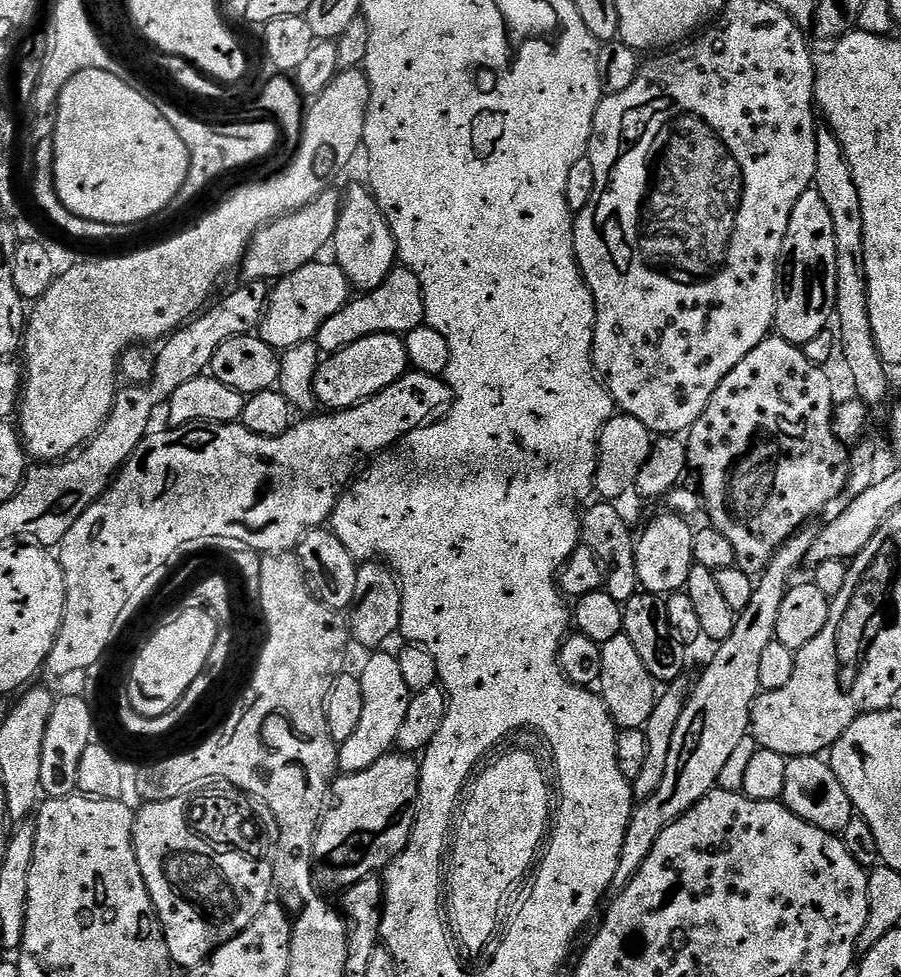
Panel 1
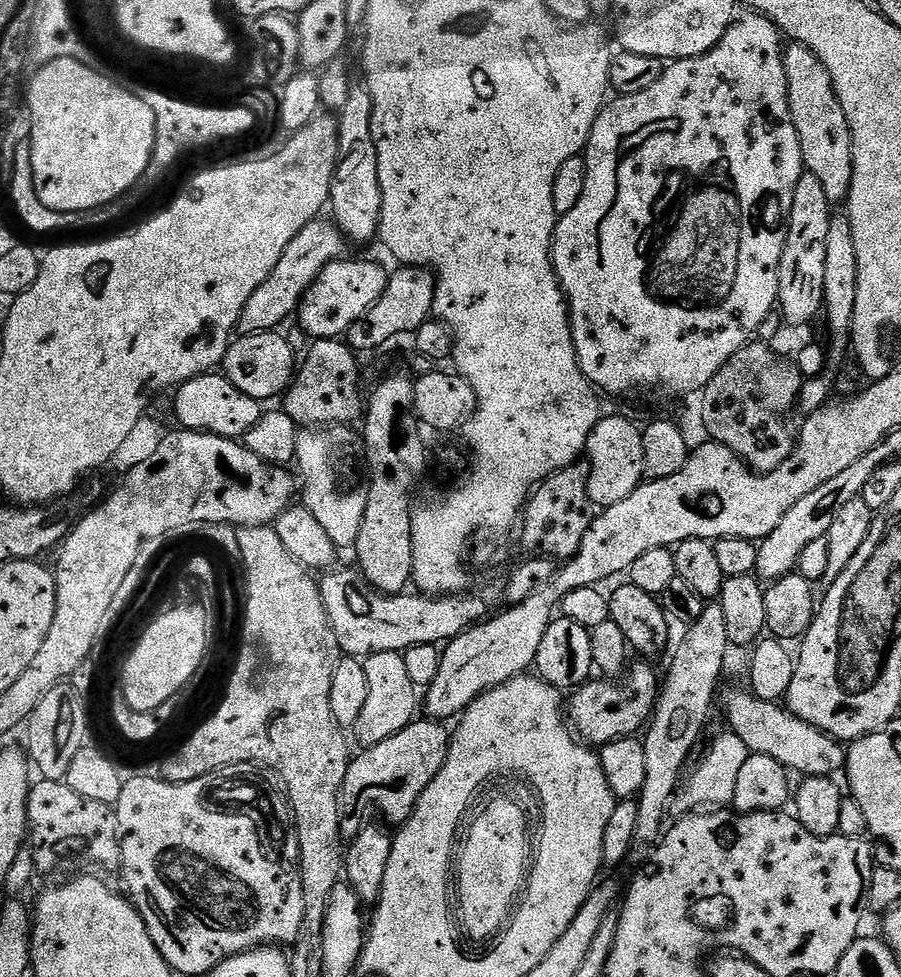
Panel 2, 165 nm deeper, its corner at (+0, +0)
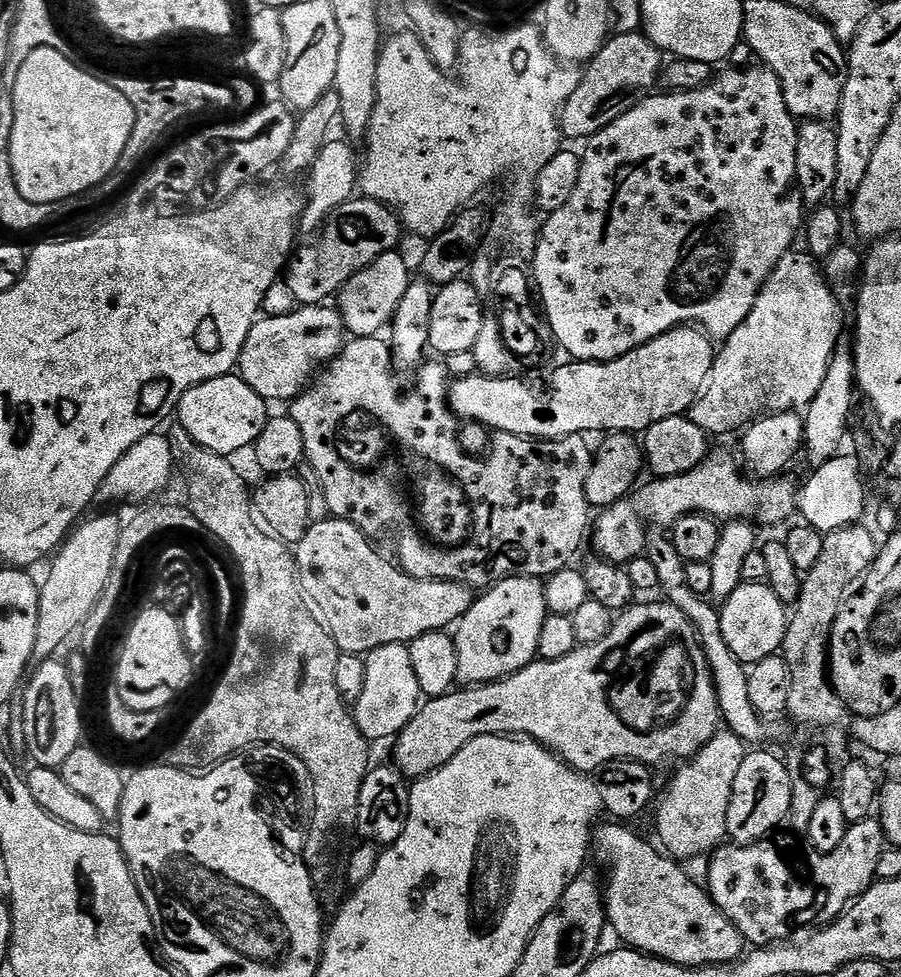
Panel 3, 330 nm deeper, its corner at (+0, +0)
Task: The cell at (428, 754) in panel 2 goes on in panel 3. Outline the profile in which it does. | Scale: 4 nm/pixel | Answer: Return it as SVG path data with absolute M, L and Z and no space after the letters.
M667 602L633 603L613 619L608 633L598 642L579 645L566 654L566 658L537 658L522 670L495 680L493 684L464 686L459 690L421 703L412 721L395 737L394 764L405 777L429 776L450 762L466 742L479 736L534 739L577 772L585 774L615 760L637 760L649 766L657 766L663 760L684 762L702 750L702 746L716 736L722 724L712 671L708 668L708 659L696 628L678 606Z

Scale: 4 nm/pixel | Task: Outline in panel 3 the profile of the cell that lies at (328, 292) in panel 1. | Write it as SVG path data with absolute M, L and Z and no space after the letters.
M393 250L382 254L370 266L358 270L350 282L346 282L340 287L338 293L338 311L344 323L345 333L349 337L374 336L379 337L380 332L389 327L398 310L398 305L402 303L409 284L412 283L413 273L408 273L408 264L399 256L399 251Z

